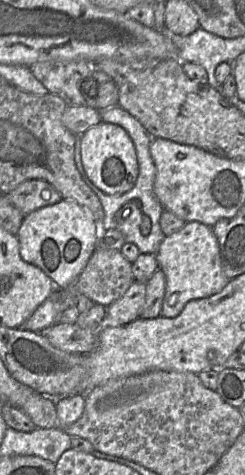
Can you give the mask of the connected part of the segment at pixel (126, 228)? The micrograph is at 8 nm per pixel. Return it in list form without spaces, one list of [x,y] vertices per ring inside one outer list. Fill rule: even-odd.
[[[118,105],[106,109],[101,109],[99,111],[102,121],[117,124],[128,132],[135,146],[139,166],[138,177],[132,189],[122,194],[106,194],[98,187],[96,187],[88,178],[83,168],[81,159],[82,134],[75,134],[74,159],[77,169],[83,181],[98,196],[104,210],[104,219],[100,224],[100,229],[117,229],[124,235],[125,241],[134,243],[141,253],[155,255],[166,235],[161,230],[159,224],[160,216],[164,208],[153,190],[156,176],[156,166],[150,153],[152,137],[135,117],[133,117],[128,111]],[[123,213],[128,214],[121,218],[121,214]]]

